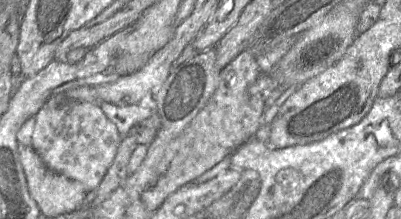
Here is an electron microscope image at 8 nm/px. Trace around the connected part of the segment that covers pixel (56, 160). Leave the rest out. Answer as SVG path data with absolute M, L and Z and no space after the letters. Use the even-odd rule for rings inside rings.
M62 95L47 100L34 116L31 146L50 170L82 183L90 192L102 181L117 154L122 136L104 114L100 103L59 102L60 98Z

